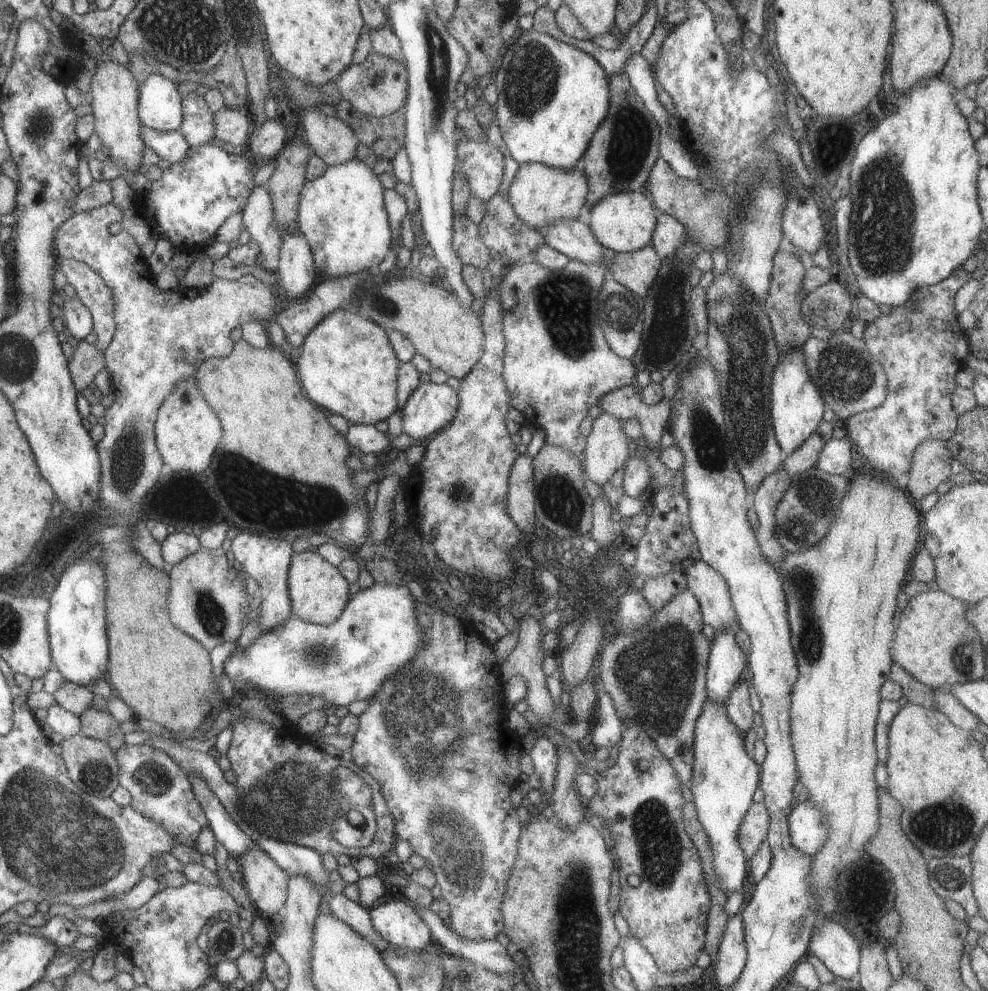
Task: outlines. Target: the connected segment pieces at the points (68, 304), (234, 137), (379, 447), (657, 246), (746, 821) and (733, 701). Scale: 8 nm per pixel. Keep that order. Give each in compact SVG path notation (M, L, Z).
M63 295L58 300L63 309L62 318L66 322L66 327L78 342L84 341L84 338L93 330L90 311L80 302L78 297L67 298Z
M224 106L214 113L214 136L224 142L230 142L235 147L241 146L246 151L252 132L252 121L247 112Z
M349 425L345 437L355 453L380 456L392 446L388 434L378 431L375 425Z
M664 212L656 214L656 228L652 234L652 246L661 258L670 258L686 240L685 226L676 219L668 219Z
M753 802L738 828L738 844L740 844L747 861L757 853L759 845L767 839L769 826L768 808L763 802Z
M742 679L736 682L734 690L730 692L730 698L726 702L726 714L730 718L730 722L738 728L738 732L742 732L742 736L748 734L748 730L754 727L753 718L754 710L750 706L750 685L749 680Z

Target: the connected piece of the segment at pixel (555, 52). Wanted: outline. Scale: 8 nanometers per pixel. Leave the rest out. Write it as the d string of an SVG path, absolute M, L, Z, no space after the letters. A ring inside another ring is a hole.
M534 29L524 31L514 44L508 46L493 83L498 93L498 127L508 152L519 164L538 162L552 168L573 170L610 106L610 84L602 65L580 48Z

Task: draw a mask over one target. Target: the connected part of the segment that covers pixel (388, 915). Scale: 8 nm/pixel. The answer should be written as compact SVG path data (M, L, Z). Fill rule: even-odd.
M390 900L370 911L380 936L398 948L417 950L432 943L432 932L406 900Z

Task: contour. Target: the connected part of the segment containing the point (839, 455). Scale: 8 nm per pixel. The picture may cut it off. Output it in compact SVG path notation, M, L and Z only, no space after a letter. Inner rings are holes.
M846 436L827 442L820 450L815 468L834 476L849 476L852 473L852 440Z

